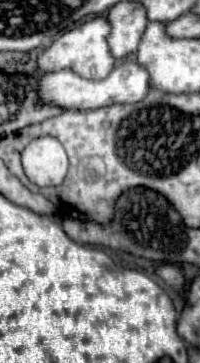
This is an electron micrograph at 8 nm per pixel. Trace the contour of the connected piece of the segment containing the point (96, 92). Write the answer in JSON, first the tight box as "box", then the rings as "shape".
{"box":[37,61,149,111],"shape":[[[123,61],[115,65],[115,69],[101,81],[83,79],[77,73],[63,69],[55,73],[45,73],[37,79],[39,87],[39,105],[51,105],[61,109],[75,109],[75,111],[91,111],[99,107],[109,107],[115,103],[137,103],[145,97],[145,91],[149,91],[149,73],[139,67],[135,61]]]}

